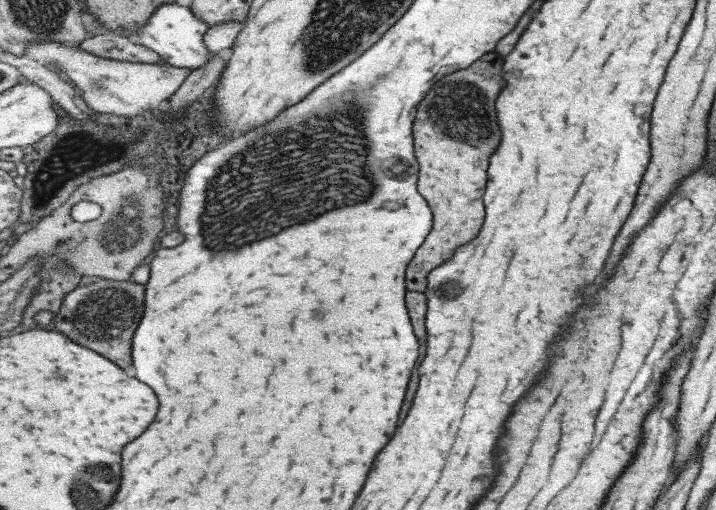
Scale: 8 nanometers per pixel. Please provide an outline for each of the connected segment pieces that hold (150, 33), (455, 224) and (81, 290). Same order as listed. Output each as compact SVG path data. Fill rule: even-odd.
M167 4L161 6L155 14L153 20L141 30L141 42L151 50L161 55L167 65L179 68L189 68L189 70L199 70L209 64L209 60L215 53L209 51L208 44L205 44L205 35L208 34L209 26L199 18L193 16L193 12L185 6L179 4Z
M496 51L485 54L469 68L463 68L453 74L443 76L435 86L429 90L424 102L420 104L420 111L415 122L415 136L417 136L417 158L421 162L421 180L419 188L425 200L433 204L435 214L435 228L429 234L429 240L421 246L421 252L417 252L417 260L409 266L409 290L425 293L428 287L428 276L443 266L447 260L451 260L457 252L457 248L469 244L477 238L483 220L485 220L485 204L483 194L487 188L487 170L489 160L495 154L495 150L501 144L500 121L497 118L496 102L501 91L507 86L504 77L504 58Z
M83 278L80 286L65 297L55 331L113 358L113 362L121 364L121 368L129 368L133 364L131 344L145 312L145 300L146 285L136 281Z

